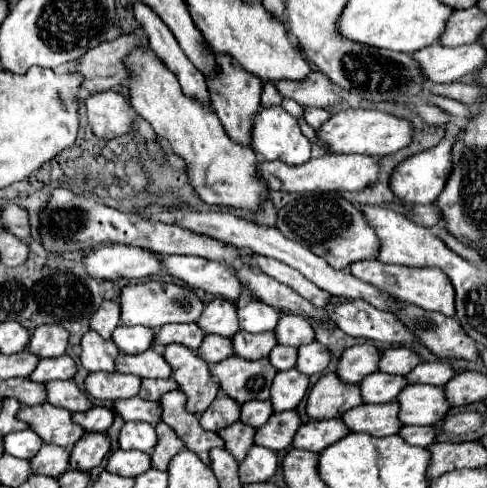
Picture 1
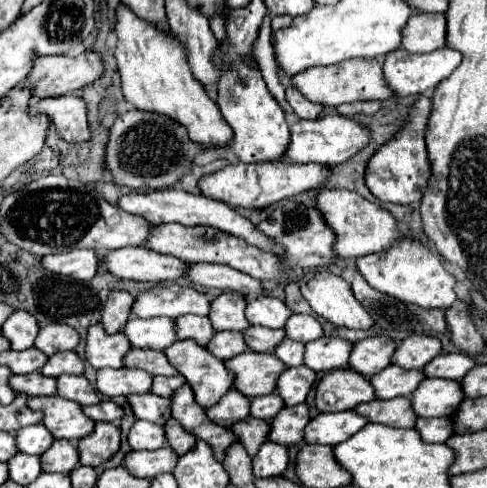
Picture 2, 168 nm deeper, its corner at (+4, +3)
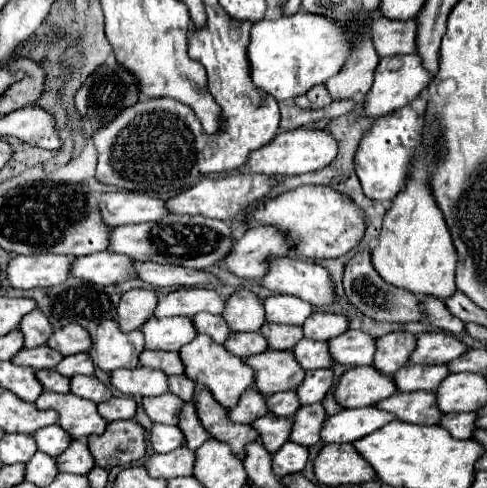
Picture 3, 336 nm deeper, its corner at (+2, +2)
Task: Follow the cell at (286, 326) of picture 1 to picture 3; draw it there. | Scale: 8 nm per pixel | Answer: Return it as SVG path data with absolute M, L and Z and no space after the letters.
M313 312L305 324L305 338L311 340L331 340L339 334L343 334L349 328L349 320L343 314L331 314L331 312Z

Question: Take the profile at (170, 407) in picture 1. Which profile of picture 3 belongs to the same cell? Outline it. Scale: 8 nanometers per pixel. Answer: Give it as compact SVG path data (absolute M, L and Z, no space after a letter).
M205 388L205 392L199 392L197 400L197 414L199 420L203 422L205 430L209 430L213 434L213 438L227 442L235 456L239 456L241 460L245 458L245 444L255 442L259 438L259 432L253 426L243 426L243 424L235 424L229 420L229 410L223 408L213 394Z

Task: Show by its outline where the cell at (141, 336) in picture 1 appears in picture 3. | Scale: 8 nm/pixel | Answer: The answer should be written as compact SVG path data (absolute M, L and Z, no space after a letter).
M151 318L141 332L149 350L179 350L197 336L191 318Z

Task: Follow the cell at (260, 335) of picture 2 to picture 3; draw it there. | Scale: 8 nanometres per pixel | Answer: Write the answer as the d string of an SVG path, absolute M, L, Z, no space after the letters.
M263 324L263 336L273 350L293 350L295 344L303 338L303 326L285 326L285 324Z

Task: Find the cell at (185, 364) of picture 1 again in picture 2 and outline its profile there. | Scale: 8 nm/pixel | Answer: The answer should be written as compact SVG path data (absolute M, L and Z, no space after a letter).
M187 339L185 341L175 341L173 345L169 345L165 349L165 355L167 355L169 363L187 379L187 383L191 385L191 389L195 393L195 401L201 407L205 407L205 409L211 407L211 405L215 405L231 389L231 385L233 385L233 373L225 369L223 361L217 359L217 357L213 357L205 347L193 343L191 339L189 341Z

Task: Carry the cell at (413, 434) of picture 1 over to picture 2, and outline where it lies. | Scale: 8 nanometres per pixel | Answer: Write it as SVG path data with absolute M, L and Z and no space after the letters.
M447 417L439 419L417 419L415 429L425 443L445 443L453 435L453 425Z

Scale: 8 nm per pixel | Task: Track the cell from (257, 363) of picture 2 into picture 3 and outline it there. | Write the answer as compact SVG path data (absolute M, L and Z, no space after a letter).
M267 350L249 356L247 364L255 370L255 386L263 396L295 390L307 374L291 350Z

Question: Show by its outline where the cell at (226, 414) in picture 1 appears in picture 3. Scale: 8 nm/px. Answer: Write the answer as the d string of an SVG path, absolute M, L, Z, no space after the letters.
M249 388L249 390L241 396L239 404L229 410L229 418L231 418L233 422L237 422L237 424L251 424L253 420L265 416L267 412L269 412L269 408L267 408L267 398L265 398L259 390Z

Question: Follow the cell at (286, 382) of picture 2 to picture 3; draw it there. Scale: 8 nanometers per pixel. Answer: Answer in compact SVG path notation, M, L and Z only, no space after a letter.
M331 370L307 372L303 384L299 384L299 388L297 388L299 400L303 400L303 404L323 402L323 398L331 390L331 386L333 386L333 372Z

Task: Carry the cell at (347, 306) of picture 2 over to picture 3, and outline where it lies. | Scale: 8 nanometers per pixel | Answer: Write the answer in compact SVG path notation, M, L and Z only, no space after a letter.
M279 256L269 262L261 286L277 294L293 294L313 306L327 306L335 300L333 280L327 270L293 256Z

